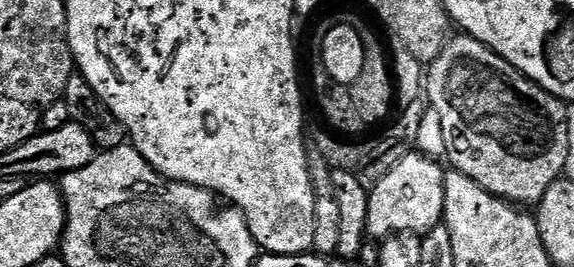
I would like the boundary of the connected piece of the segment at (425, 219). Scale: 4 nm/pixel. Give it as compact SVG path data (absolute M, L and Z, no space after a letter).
M416 150L407 151L369 191L367 235L376 240L389 239L397 234L422 236L443 221L446 202L446 175L440 162Z

